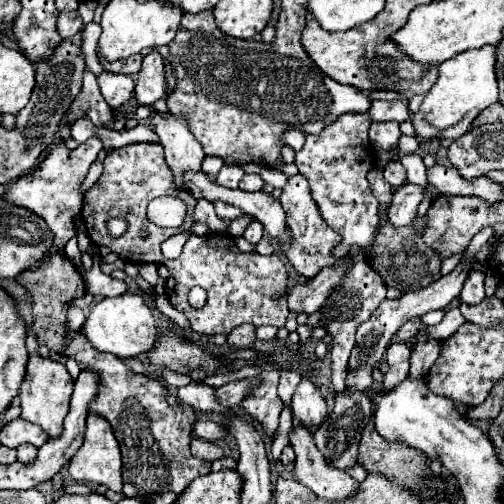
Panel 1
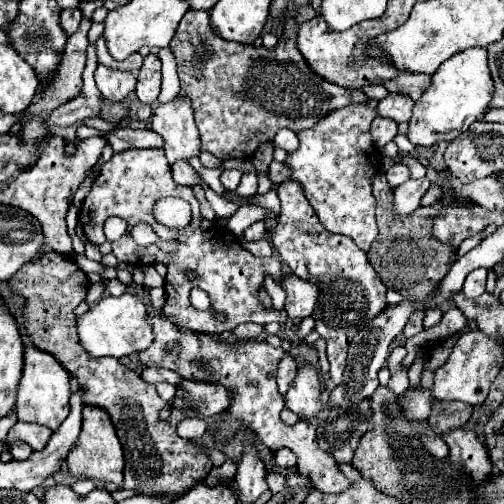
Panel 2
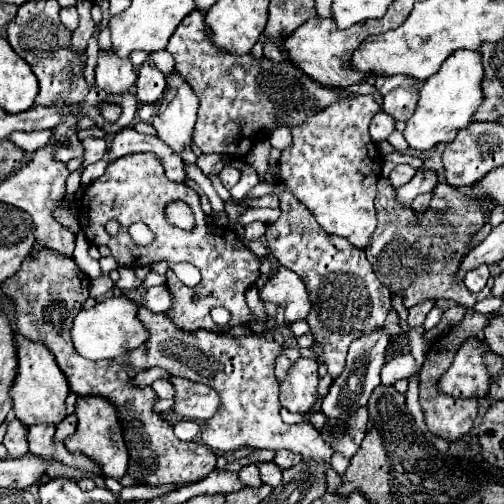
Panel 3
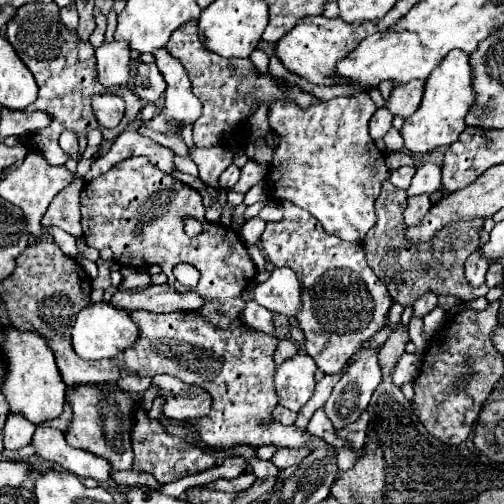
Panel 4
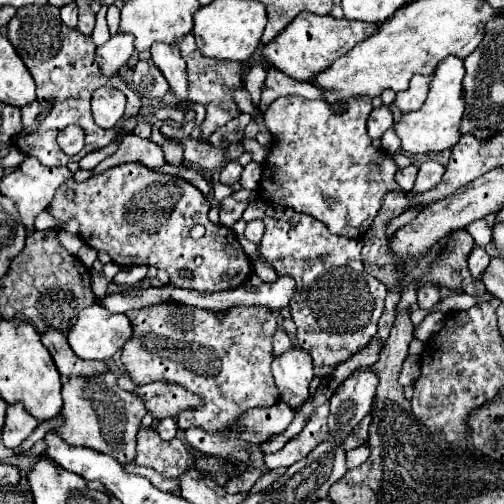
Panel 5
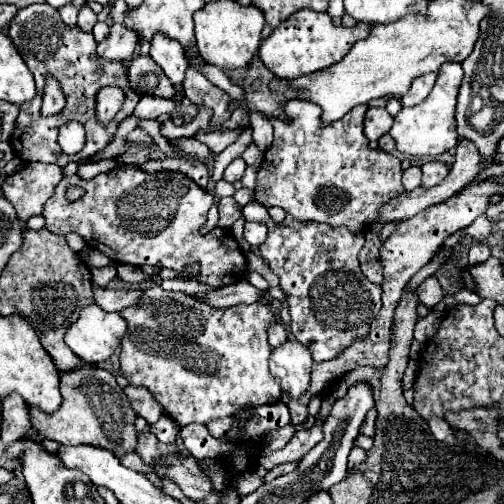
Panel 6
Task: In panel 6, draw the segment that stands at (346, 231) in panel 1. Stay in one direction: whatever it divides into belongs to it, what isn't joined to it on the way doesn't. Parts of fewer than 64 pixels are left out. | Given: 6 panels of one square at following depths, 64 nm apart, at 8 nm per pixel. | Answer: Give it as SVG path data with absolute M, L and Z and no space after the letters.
M292 98L284 102L280 108L284 118L270 118L270 124L274 126L274 142L264 152L264 162L258 172L254 200L264 206L280 206L288 214L304 222L324 222L332 228L346 226L354 234L364 232L372 222L376 222L380 208L388 200L404 192L404 186L400 182L400 160L392 154L386 154L384 150L368 148L370 144L364 136L364 114L368 110L368 104L352 108L344 118L330 122L326 126L322 124L322 108L314 102Z

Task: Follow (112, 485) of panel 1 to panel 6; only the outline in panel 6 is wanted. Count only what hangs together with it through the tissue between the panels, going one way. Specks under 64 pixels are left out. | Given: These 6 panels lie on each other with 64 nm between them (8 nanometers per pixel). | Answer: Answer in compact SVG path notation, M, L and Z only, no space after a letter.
M78 368L66 374L60 374L60 392L62 406L54 414L42 414L40 410L30 410L32 426L40 436L56 440L60 444L90 444L112 452L116 458L122 458L136 448L136 428L134 422L138 414L134 412L124 390L116 384L112 372L102 368Z

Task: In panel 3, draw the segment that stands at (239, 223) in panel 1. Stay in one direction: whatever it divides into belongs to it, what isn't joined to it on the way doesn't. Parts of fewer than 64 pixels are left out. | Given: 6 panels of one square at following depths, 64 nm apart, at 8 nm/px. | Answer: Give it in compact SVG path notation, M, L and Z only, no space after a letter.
M248 207L240 216L239 221L243 226L246 226L253 221L262 221L269 224L274 223L280 217L280 214L280 208L270 209Z

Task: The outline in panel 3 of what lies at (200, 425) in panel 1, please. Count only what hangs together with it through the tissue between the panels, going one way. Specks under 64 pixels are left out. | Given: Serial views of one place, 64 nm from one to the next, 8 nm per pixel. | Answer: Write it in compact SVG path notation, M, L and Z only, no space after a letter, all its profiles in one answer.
M178 420L176 424L174 424L174 432L176 432L176 436L180 438L180 440L194 440L198 434L200 434L200 424L198 422L194 422L194 420Z

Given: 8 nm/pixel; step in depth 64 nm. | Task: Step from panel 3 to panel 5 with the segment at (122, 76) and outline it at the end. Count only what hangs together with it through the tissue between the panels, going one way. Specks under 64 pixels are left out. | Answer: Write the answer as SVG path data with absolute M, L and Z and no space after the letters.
M116 34L114 38L110 38L106 44L96 48L96 62L100 64L100 70L106 78L118 76L124 62L130 60L130 56L134 54L134 44L132 44L132 36L120 36Z

